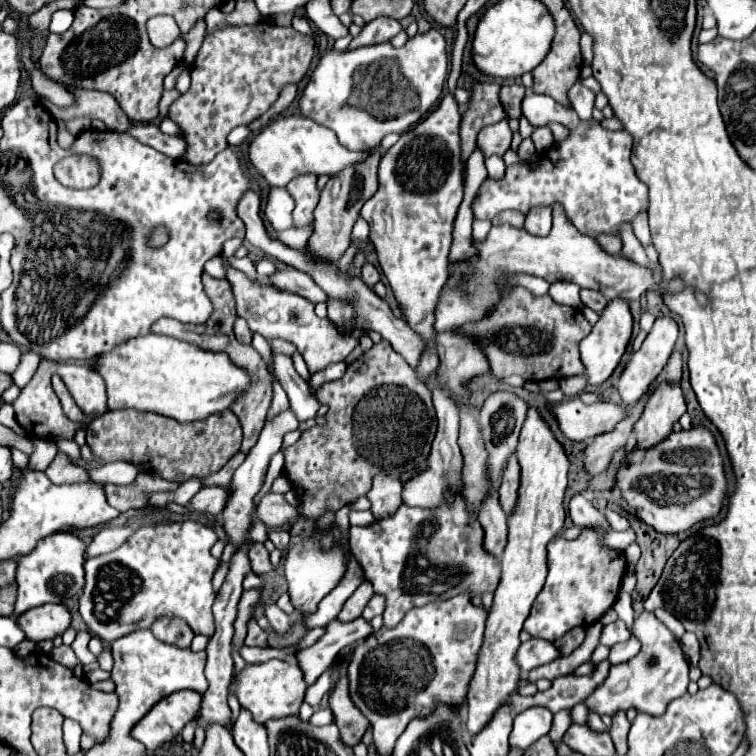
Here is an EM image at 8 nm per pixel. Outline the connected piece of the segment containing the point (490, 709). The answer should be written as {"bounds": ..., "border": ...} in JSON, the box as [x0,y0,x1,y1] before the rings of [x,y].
{"bounds":[467,409,569,735],"border":[[[537,409],[527,411],[525,425],[521,429],[519,445],[515,451],[521,465],[521,487],[519,501],[513,509],[513,515],[507,517],[509,523],[509,541],[501,557],[501,581],[495,589],[493,605],[487,611],[483,645],[479,649],[477,669],[473,673],[469,693],[467,693],[467,731],[477,735],[487,727],[493,715],[511,701],[511,695],[517,693],[521,681],[521,667],[517,665],[517,649],[521,645],[519,633],[523,621],[527,619],[535,597],[541,593],[541,587],[547,579],[547,543],[563,531],[565,523],[565,487],[567,487],[567,469],[569,459],[561,443],[553,437],[545,421],[539,417]]]}

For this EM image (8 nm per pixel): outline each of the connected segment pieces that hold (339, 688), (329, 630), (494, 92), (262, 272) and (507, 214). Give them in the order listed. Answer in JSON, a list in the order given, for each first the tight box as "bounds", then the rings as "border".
[{"bounds":[329,673,369,747],"border":[[[341,673],[335,687],[329,693],[329,707],[333,711],[333,721],[339,727],[341,741],[349,747],[357,745],[369,725],[365,715],[359,711],[359,707],[351,701],[349,695],[349,677],[347,673]]]},{"bounds":[297,617,373,685],"border":[[[357,617],[355,621],[349,623],[341,623],[339,619],[327,623],[325,635],[315,645],[301,649],[297,653],[297,661],[305,675],[307,685],[313,685],[317,675],[321,675],[321,671],[325,671],[329,663],[333,663],[341,649],[365,639],[371,631],[373,631],[371,623],[365,621],[363,617]]]},{"bounds":[461,83,505,159],"border":[[[475,83],[471,89],[471,99],[461,121],[461,141],[463,141],[463,159],[473,153],[477,133],[497,119],[505,117],[505,111],[499,103],[499,85],[497,83]]]},{"bounds":[257,259,277,279],"border":[[[261,259],[261,261],[257,261],[257,275],[259,275],[259,279],[269,279],[269,275],[273,275],[277,269],[275,269],[275,265],[269,261],[269,259]]]},{"bounds":[497,211,525,227],"border":[[[503,211],[497,219],[499,219],[499,225],[507,223],[511,227],[523,227],[523,221],[525,221],[525,217],[519,211]]]}]

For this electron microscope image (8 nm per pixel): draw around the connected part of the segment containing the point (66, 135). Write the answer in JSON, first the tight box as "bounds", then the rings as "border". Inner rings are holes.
{"bounds":[56,119,75,149],"border":[[[61,119],[56,120],[58,132],[57,132],[57,143],[63,147],[63,149],[71,149],[71,145],[73,145],[73,141],[75,141],[75,137],[67,131],[65,125],[63,125],[63,121]]]}

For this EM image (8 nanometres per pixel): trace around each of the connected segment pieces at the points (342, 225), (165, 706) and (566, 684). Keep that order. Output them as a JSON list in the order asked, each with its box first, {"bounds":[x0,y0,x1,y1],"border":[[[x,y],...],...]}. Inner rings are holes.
[{"bounds":[309,147,381,261],"border":[[[379,147],[373,149],[373,155],[361,163],[361,167],[347,167],[345,171],[341,171],[339,177],[339,193],[337,197],[331,195],[331,181],[325,187],[325,191],[321,193],[321,201],[315,209],[315,231],[309,239],[309,251],[315,251],[315,255],[325,255],[325,259],[333,259],[337,261],[345,249],[351,243],[351,229],[359,217],[359,211],[363,207],[363,203],[377,191],[377,165],[381,159],[381,151]]]},{"bounds":[133,691,203,751],"border":[[[175,691],[161,699],[161,703],[133,727],[133,737],[141,741],[147,751],[159,749],[163,743],[173,741],[181,729],[197,717],[201,701],[203,695],[197,691]]]},{"bounds":[511,661,611,713],"border":[[[601,661],[599,665],[595,665],[591,675],[585,675],[585,677],[567,675],[565,679],[555,679],[551,689],[539,691],[533,697],[515,695],[513,701],[511,701],[513,713],[523,711],[525,707],[531,707],[531,705],[545,705],[553,713],[557,713],[561,709],[571,709],[573,705],[577,705],[585,697],[589,697],[599,683],[603,683],[603,679],[609,673],[609,665],[611,665],[609,661]]]}]

